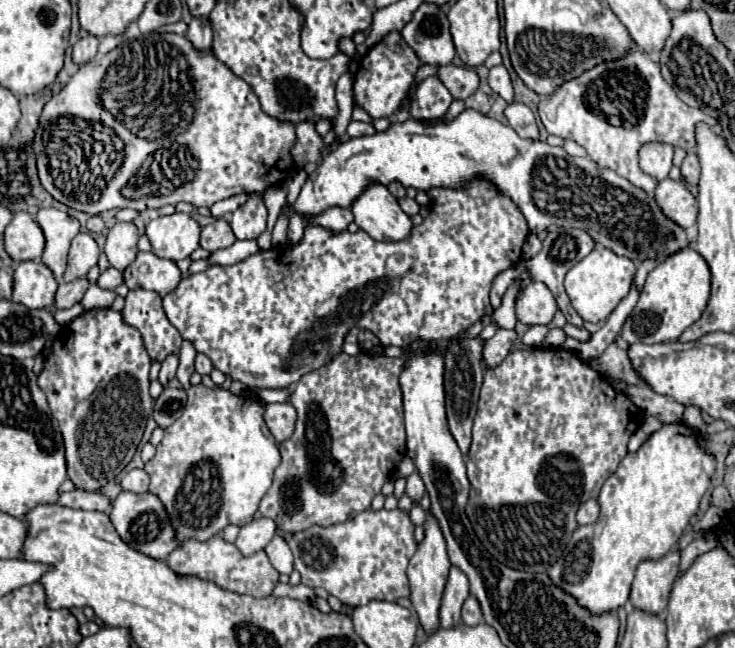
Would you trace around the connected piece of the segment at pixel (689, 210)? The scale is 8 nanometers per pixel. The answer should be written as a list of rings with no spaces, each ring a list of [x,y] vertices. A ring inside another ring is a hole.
[[[672,179],[660,181],[654,191],[654,199],[664,211],[664,215],[668,215],[668,219],[672,219],[676,225],[690,227],[696,223],[698,215],[696,199],[682,181],[672,181]]]

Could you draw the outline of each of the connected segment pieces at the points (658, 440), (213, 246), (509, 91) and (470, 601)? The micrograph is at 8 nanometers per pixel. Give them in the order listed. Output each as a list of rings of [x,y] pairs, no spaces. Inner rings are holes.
[[[668,423],[648,437],[648,441],[636,451],[628,453],[618,469],[606,479],[598,503],[600,517],[594,525],[578,527],[568,543],[568,551],[552,565],[550,579],[566,593],[574,595],[582,607],[590,613],[616,611],[628,601],[630,585],[636,565],[642,559],[660,559],[666,555],[686,529],[690,517],[696,515],[700,499],[710,487],[710,477],[716,471],[716,457],[708,453],[700,443],[700,433],[684,423]]]
[[[216,219],[214,223],[206,225],[202,229],[202,237],[200,237],[200,245],[206,251],[216,251],[216,249],[230,247],[234,241],[236,241],[236,237],[232,235],[232,227],[228,227],[226,219]]]
[[[496,65],[490,69],[490,75],[488,75],[488,83],[492,87],[492,91],[496,91],[502,99],[506,99],[508,103],[514,101],[514,89],[512,89],[512,83],[510,83],[510,75],[506,71],[504,65]]]
[[[468,595],[468,599],[464,601],[464,607],[462,607],[462,621],[466,625],[478,625],[484,621],[482,617],[482,611],[480,611],[480,603],[474,595]]]

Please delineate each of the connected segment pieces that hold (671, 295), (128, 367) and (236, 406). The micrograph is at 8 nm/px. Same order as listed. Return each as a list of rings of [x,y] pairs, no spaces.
[[[692,247],[668,255],[646,279],[640,299],[622,327],[626,343],[662,343],[678,339],[692,323],[696,323],[710,297],[710,269],[700,253]]]
[[[92,309],[84,311],[72,323],[64,325],[58,337],[52,343],[52,351],[44,361],[44,369],[38,375],[38,387],[46,393],[52,415],[60,423],[60,431],[64,435],[66,445],[66,463],[68,477],[76,483],[78,489],[98,491],[108,481],[112,481],[134,457],[148,413],[154,407],[154,399],[150,397],[150,355],[140,339],[140,331],[136,327],[128,327],[124,323],[122,313],[114,309]]]
[[[202,383],[188,389],[188,403],[182,417],[164,429],[164,439],[156,447],[156,455],[144,465],[150,475],[150,491],[164,503],[178,539],[206,541],[220,533],[226,525],[246,525],[254,519],[260,497],[272,483],[274,469],[280,465],[278,443],[264,423],[264,407],[256,395],[234,395],[228,389],[208,389]]]

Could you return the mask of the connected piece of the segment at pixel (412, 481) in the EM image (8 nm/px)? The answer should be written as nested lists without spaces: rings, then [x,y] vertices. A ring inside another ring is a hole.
[[[414,471],[414,473],[408,477],[406,493],[412,497],[412,501],[418,501],[418,499],[422,499],[422,495],[424,495],[424,481],[420,479],[418,471]]]

